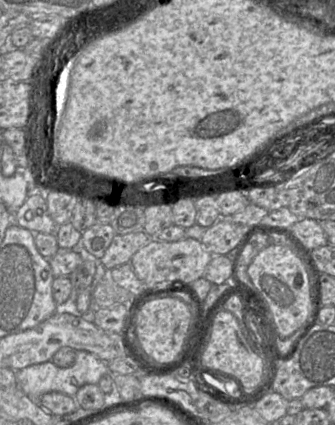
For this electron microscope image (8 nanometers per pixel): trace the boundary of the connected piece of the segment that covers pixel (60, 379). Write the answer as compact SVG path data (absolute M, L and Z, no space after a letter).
M77 350L75 362L69 367L59 367L53 362L46 361L33 364L16 371L16 382L19 389L29 398L39 401L39 398L48 392L61 392L68 396L75 396L77 391L86 384L98 384L100 379L111 373L108 364L95 354L84 350Z

